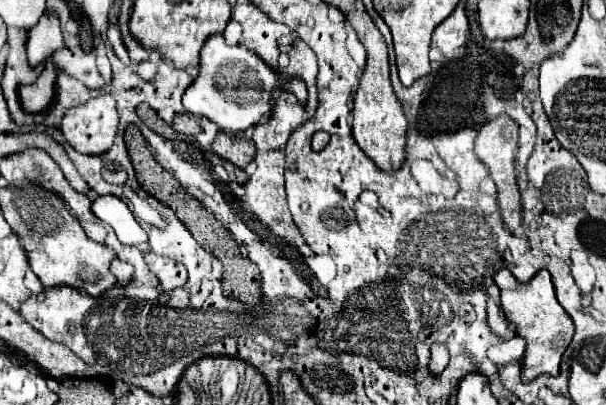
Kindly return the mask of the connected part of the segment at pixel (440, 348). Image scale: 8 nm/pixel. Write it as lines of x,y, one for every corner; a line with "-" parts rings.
435,342
431,344
431,360
429,360
429,372
433,376
439,376
445,366
449,362
449,350
447,350
447,344
443,342

